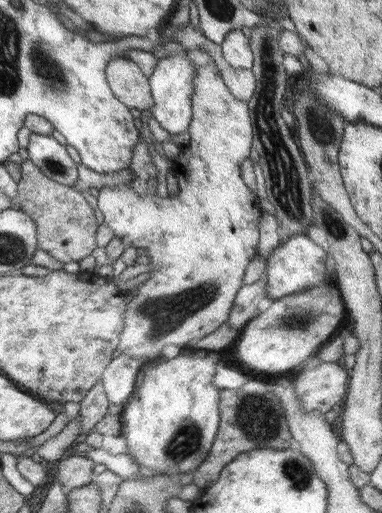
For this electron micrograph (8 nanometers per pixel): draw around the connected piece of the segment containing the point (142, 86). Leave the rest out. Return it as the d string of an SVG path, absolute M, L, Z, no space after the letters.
M124 56L113 58L106 69L107 82L113 93L125 105L140 111L151 111L155 98L150 85L150 78L133 60Z

